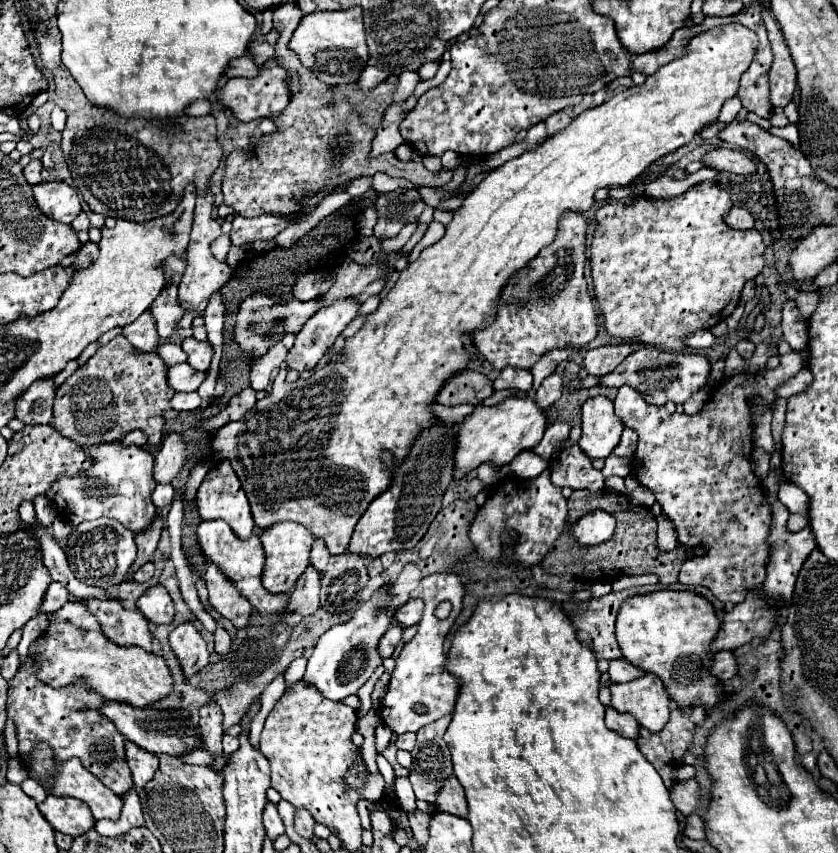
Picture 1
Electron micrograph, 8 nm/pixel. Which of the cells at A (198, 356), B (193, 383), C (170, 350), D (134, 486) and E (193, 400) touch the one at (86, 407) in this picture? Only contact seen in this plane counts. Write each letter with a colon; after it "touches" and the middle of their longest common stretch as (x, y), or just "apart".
A: apart
B: touches (168, 383)
C: touches (160, 357)
D: touches (102, 442)
E: touches (170, 400)

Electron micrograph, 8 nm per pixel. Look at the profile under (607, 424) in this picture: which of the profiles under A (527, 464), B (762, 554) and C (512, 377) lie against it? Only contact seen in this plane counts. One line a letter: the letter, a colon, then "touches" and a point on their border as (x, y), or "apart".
A: apart
B: touches (616, 414)
C: apart

